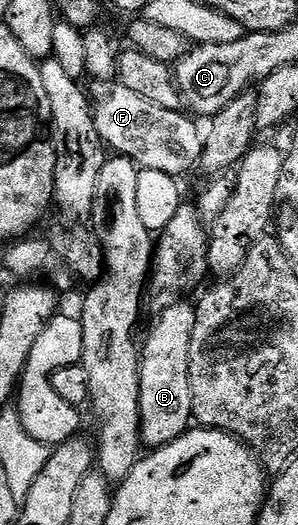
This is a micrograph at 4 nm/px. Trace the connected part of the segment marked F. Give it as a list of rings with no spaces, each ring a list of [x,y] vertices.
[[[113,85],[113,89],[94,105],[98,135],[113,154],[130,158],[141,169],[166,171],[166,175],[177,179],[200,165],[204,133],[191,116],[183,117],[183,112],[158,107],[158,103],[142,99],[142,95],[130,91],[130,87],[125,85]]]

